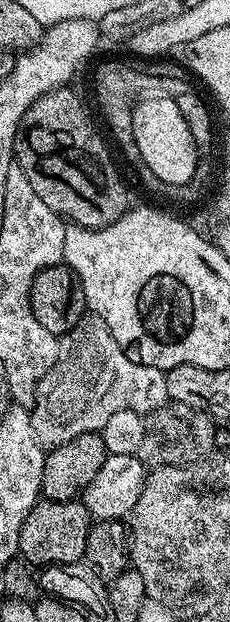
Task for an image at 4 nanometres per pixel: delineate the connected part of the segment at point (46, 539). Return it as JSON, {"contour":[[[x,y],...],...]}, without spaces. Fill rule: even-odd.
{"contour":[[[38,501],[31,509],[31,513],[27,513],[23,521],[23,529],[19,533],[17,550],[20,558],[29,565],[42,563],[42,568],[45,569],[54,565],[80,564],[85,557],[87,533],[90,526],[91,516],[84,502]]]}

